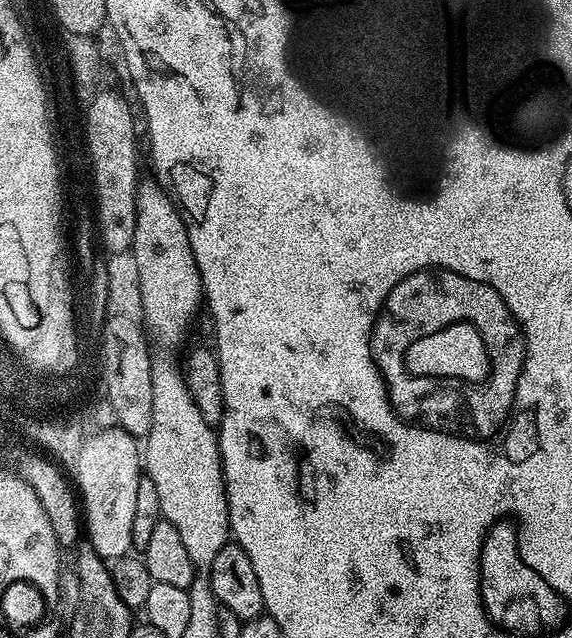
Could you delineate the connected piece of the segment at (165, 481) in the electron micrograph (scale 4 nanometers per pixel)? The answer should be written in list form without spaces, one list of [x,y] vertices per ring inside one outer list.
[[[155,358],[152,362],[152,425],[150,426],[150,432],[144,436],[144,475],[145,478],[152,481],[152,485],[156,485],[156,494],[160,496],[162,519],[167,523],[176,525],[176,533],[180,533],[180,538],[184,540],[184,546],[188,549],[188,557],[192,557],[192,565],[199,572],[209,572],[212,560],[216,558],[216,553],[220,553],[222,546],[231,538],[228,497],[226,496],[224,473],[222,472],[222,454],[218,448],[218,436],[215,428],[208,421],[204,421],[204,417],[200,417],[200,409],[196,409],[196,401],[192,401],[192,397],[186,388],[183,372],[179,368],[177,371],[166,359]]]

